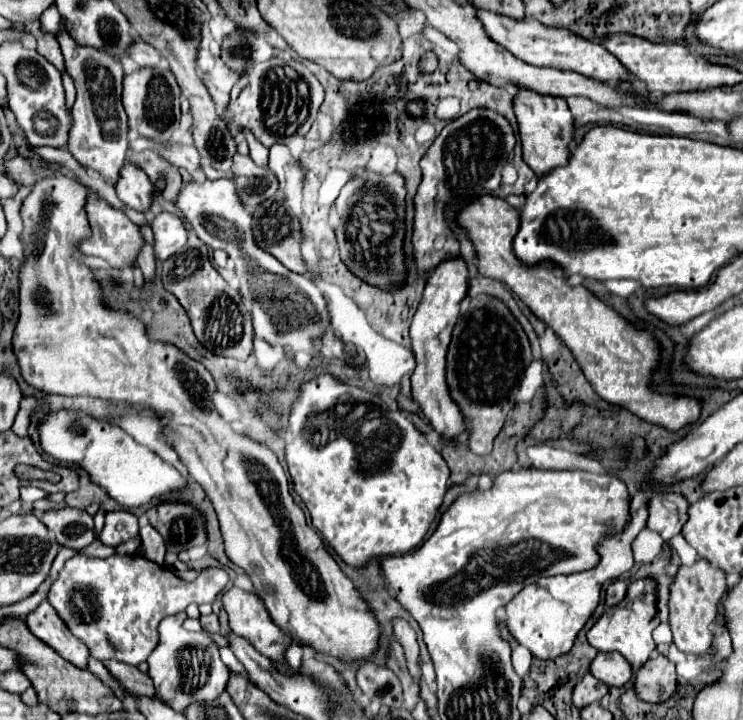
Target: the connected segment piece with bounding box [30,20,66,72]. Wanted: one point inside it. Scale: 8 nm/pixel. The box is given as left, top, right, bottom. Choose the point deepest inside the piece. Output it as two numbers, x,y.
47,46

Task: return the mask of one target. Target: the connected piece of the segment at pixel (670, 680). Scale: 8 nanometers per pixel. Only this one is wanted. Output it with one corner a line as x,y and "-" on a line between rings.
652,654
636,672
634,688
646,702
666,702
676,692
676,666
662,654

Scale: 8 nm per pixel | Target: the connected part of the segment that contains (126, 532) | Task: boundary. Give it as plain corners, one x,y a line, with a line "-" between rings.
114,510
106,514
106,524
98,540
106,546
118,546
138,534
138,518
128,510

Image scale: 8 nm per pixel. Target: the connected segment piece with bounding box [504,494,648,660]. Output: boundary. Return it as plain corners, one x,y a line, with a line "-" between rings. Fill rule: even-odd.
642,494
632,496
630,500
630,512
632,520
626,526
626,530
618,536
604,538
600,544
600,564
588,572
578,572
578,574
568,574
568,576
550,576
550,578
540,578
536,584
526,586
508,606
504,606
504,624
510,632
510,636
528,648
534,658
540,660
552,660
558,658
560,654
568,652
578,636
578,632
584,628
588,618
592,616
594,608
600,602
600,588
606,580
618,578
624,572
628,572
634,564
630,544
636,538
636,534
646,526
648,518
648,498

